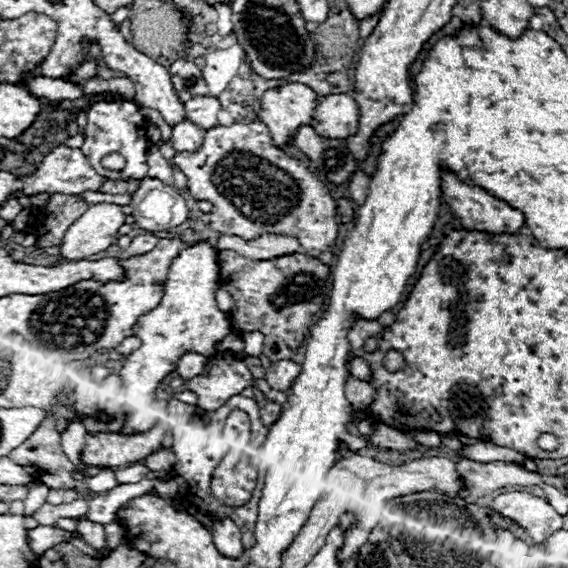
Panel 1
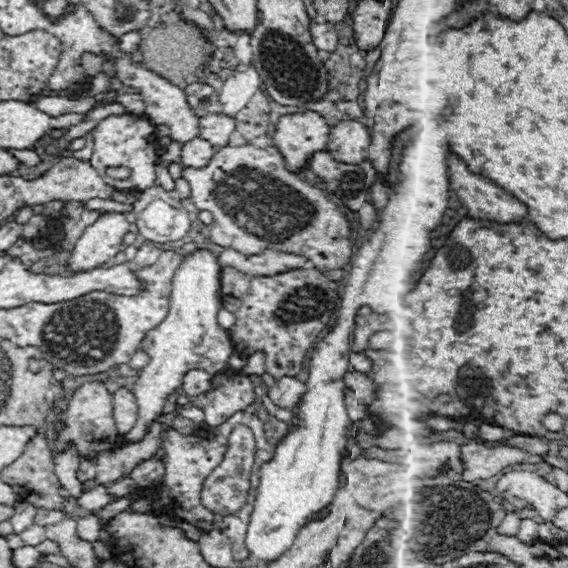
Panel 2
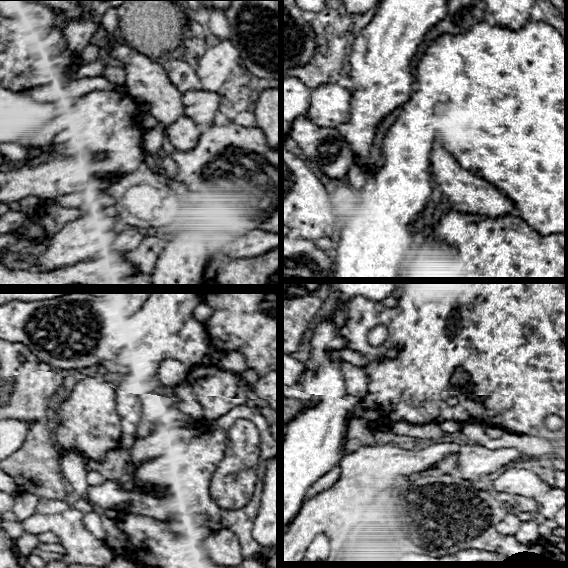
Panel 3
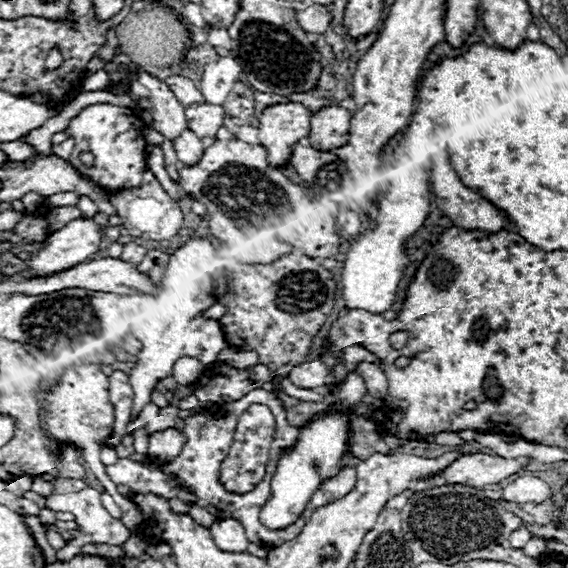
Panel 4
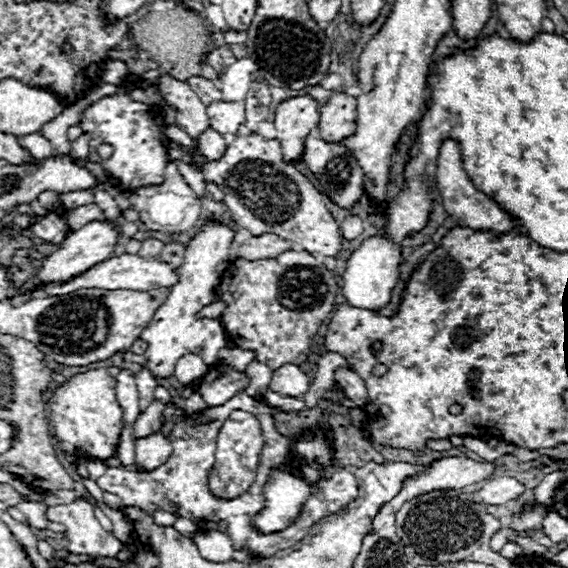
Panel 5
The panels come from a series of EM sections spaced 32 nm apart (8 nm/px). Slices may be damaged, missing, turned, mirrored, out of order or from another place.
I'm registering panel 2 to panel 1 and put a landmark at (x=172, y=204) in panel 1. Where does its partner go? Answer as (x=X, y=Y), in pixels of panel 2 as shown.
(x=174, y=216)

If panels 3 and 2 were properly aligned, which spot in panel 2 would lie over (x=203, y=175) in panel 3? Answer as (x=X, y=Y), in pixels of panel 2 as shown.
(x=214, y=193)

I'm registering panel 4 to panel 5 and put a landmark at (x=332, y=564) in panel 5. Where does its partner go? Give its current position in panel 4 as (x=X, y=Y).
(x=332, y=556)

